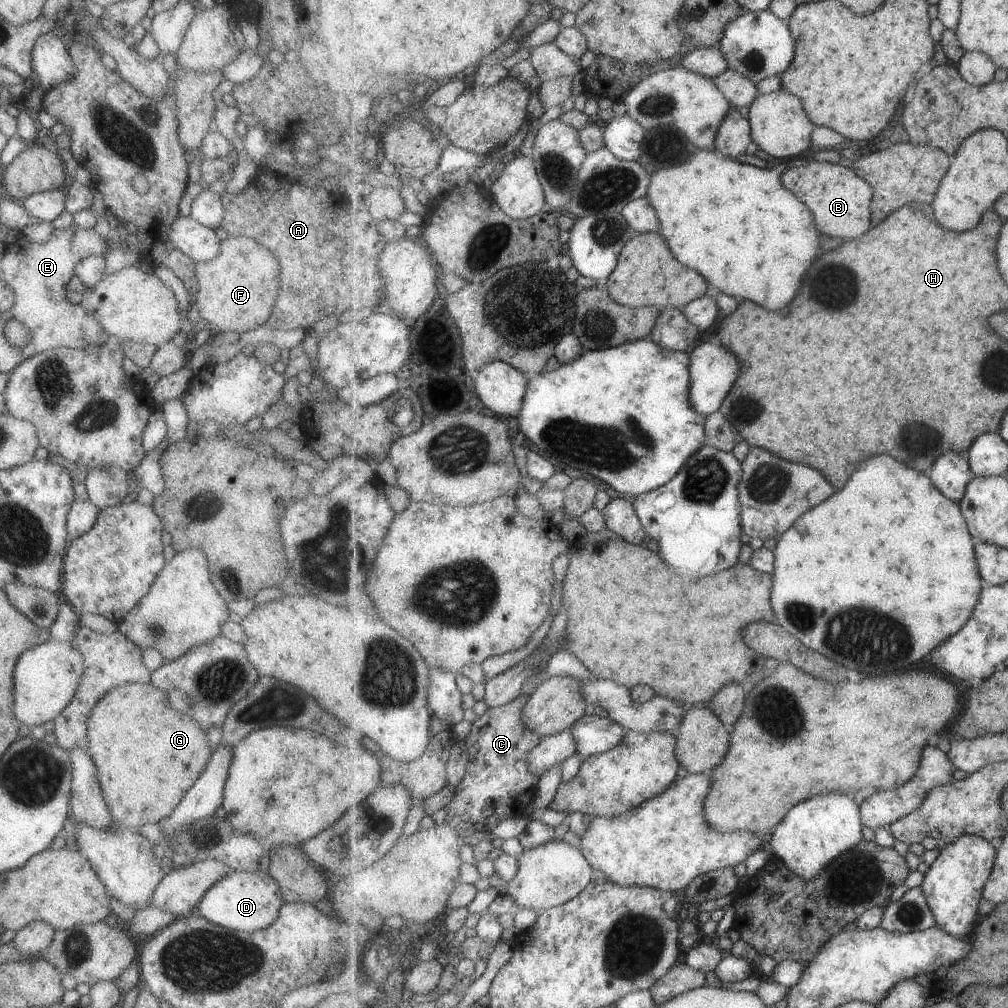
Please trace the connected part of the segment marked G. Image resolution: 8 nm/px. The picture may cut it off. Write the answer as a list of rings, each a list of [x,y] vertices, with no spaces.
[[[150,682],[125,683],[108,690],[105,696],[91,708],[87,718],[87,749],[96,768],[96,778],[107,810],[117,827],[136,830],[143,824],[159,823],[169,816],[175,806],[210,759],[206,730],[199,728],[188,714],[177,712],[169,706],[167,694]]]

